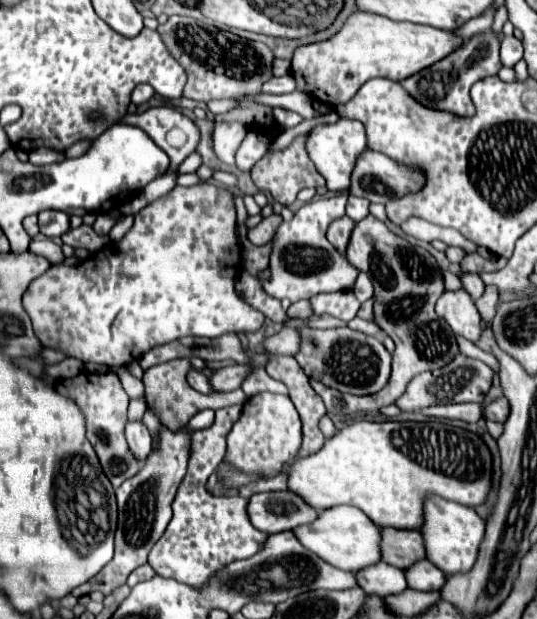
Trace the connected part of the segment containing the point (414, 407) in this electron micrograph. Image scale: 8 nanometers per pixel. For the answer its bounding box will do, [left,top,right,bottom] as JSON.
[395,353,493,411]

